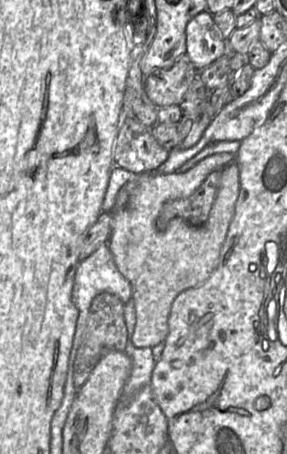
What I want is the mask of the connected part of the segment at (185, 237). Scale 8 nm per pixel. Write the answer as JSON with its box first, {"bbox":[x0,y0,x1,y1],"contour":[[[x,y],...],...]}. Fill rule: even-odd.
{"bbox":[108,152,240,348],"contour":[[[222,152],[206,157],[184,173],[164,174],[155,171],[137,175],[133,179],[133,188],[126,205],[110,212],[112,231],[108,246],[117,269],[132,287],[136,311],[135,331],[132,336],[135,347],[153,348],[165,342],[175,298],[180,293],[204,283],[217,267],[240,193],[239,169],[234,160],[235,155]],[[216,170],[221,170],[221,181],[205,224],[193,226],[175,216],[167,229],[158,230],[156,219],[163,206],[169,201],[190,197]]]}

